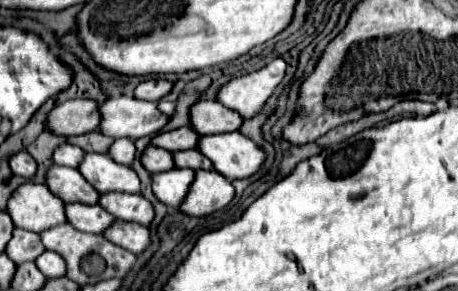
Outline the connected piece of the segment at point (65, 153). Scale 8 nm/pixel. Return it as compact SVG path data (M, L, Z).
M71 143L59 145L59 147L55 149L55 153L53 153L53 161L55 161L57 165L75 167L75 169L81 165L83 157L85 157L85 151L83 151L81 147L77 147L77 145L71 145Z

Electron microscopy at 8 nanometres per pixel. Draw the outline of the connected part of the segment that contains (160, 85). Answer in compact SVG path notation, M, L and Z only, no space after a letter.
M145 79L137 85L135 97L137 99L147 99L147 101L159 101L173 89L173 83L167 79Z

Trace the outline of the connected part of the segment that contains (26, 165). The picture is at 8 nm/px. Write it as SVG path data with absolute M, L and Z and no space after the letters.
M19 151L19 155L15 153L15 155L9 159L9 165L11 165L13 173L19 175L19 177L31 179L31 177L37 175L37 161L35 161L27 151Z

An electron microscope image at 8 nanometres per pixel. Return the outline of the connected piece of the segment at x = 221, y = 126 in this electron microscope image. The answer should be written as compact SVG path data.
M199 101L191 107L191 123L199 135L217 135L239 131L243 117L219 101Z

